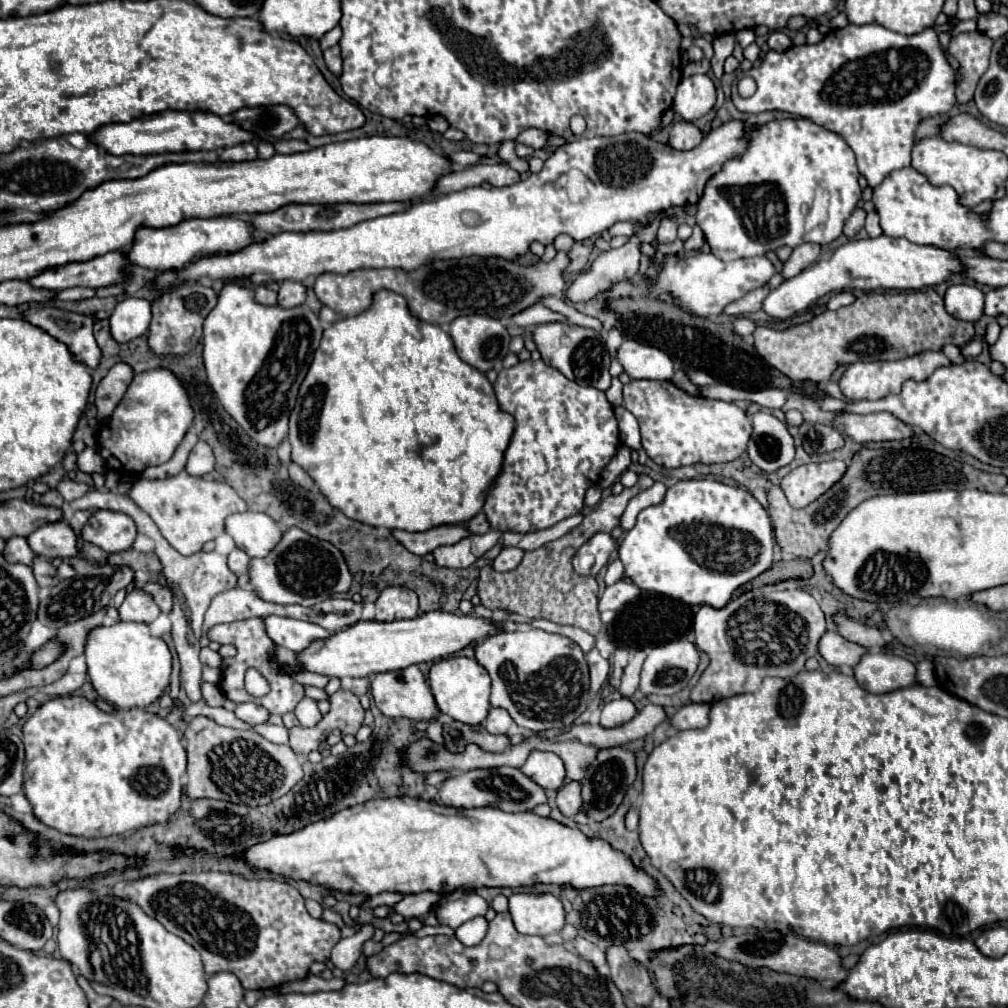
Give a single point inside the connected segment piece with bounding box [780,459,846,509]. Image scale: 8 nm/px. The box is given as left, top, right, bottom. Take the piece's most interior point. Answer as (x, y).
(805, 484)

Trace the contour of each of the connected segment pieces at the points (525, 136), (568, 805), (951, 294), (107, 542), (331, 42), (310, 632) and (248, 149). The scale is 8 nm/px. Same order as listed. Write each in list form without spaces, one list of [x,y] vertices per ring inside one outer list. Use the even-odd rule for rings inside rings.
[[[526,129],[526,131],[522,131],[522,133],[516,137],[516,143],[528,145],[528,147],[532,147],[532,149],[542,149],[546,139],[548,139],[548,137],[546,137],[544,131],[540,131],[540,129]]]
[[[576,781],[566,783],[566,785],[558,791],[556,803],[558,803],[558,809],[560,809],[562,815],[566,815],[566,817],[574,817],[574,815],[580,811],[580,807],[582,807],[580,783],[576,783]]]
[[[968,283],[950,285],[944,295],[946,311],[964,321],[978,321],[984,313],[984,293]]]
[[[96,511],[82,527],[82,539],[108,553],[126,551],[136,539],[136,525],[126,513]]]
[[[339,25],[334,27],[331,31],[326,33],[320,40],[320,47],[324,51],[329,47],[332,47],[339,43],[342,36],[342,29]]]
[[[270,615],[264,621],[266,621],[268,637],[276,645],[286,647],[294,653],[300,653],[300,649],[308,649],[312,641],[332,637],[330,631],[326,631],[320,625],[312,625],[310,621],[298,621],[298,619],[276,617],[276,615]]]
[[[252,143],[226,147],[220,155],[220,161],[252,161],[252,159],[256,159],[256,147]]]

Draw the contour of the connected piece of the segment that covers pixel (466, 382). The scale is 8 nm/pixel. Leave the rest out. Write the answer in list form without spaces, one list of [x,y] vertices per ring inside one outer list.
[[[378,291],[372,297],[372,305],[346,319],[334,321],[322,335],[320,347],[314,353],[312,365],[308,367],[306,379],[300,385],[296,407],[290,413],[290,445],[292,445],[292,461],[298,463],[318,485],[320,493],[328,497],[328,503],[336,509],[340,509],[346,517],[352,517],[360,523],[372,525],[372,527],[386,527],[386,529],[404,529],[404,531],[428,531],[438,525],[458,525],[468,519],[472,519],[484,505],[486,491],[498,477],[502,469],[504,451],[510,443],[510,437],[514,433],[514,417],[510,413],[504,413],[498,407],[496,395],[492,391],[492,385],[488,379],[478,371],[472,369],[472,365],[464,363],[446,331],[440,329],[440,325],[432,325],[426,321],[420,321],[414,317],[408,309],[408,301],[392,291]]]

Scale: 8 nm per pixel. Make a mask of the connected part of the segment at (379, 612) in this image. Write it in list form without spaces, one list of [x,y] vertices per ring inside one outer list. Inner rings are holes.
[[[388,587],[376,601],[376,621],[412,619],[418,615],[418,597],[406,587]]]

